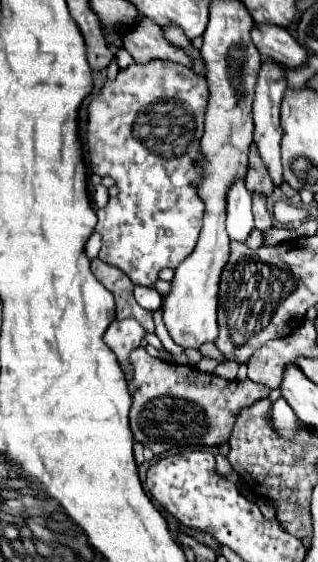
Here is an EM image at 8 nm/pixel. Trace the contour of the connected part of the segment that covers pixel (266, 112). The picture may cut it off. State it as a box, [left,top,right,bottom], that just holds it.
[253,60,287,186]

